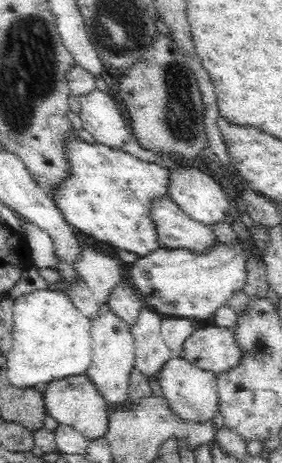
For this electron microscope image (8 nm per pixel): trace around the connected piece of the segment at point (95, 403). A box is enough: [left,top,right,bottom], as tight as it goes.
[40,374,109,440]

